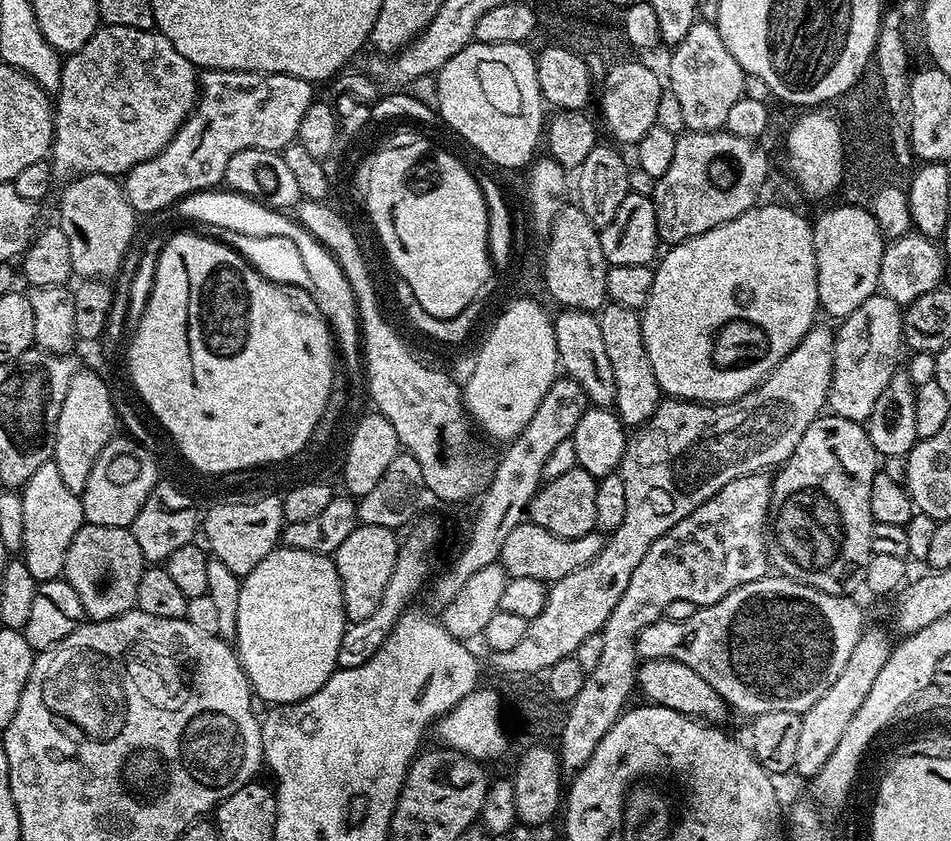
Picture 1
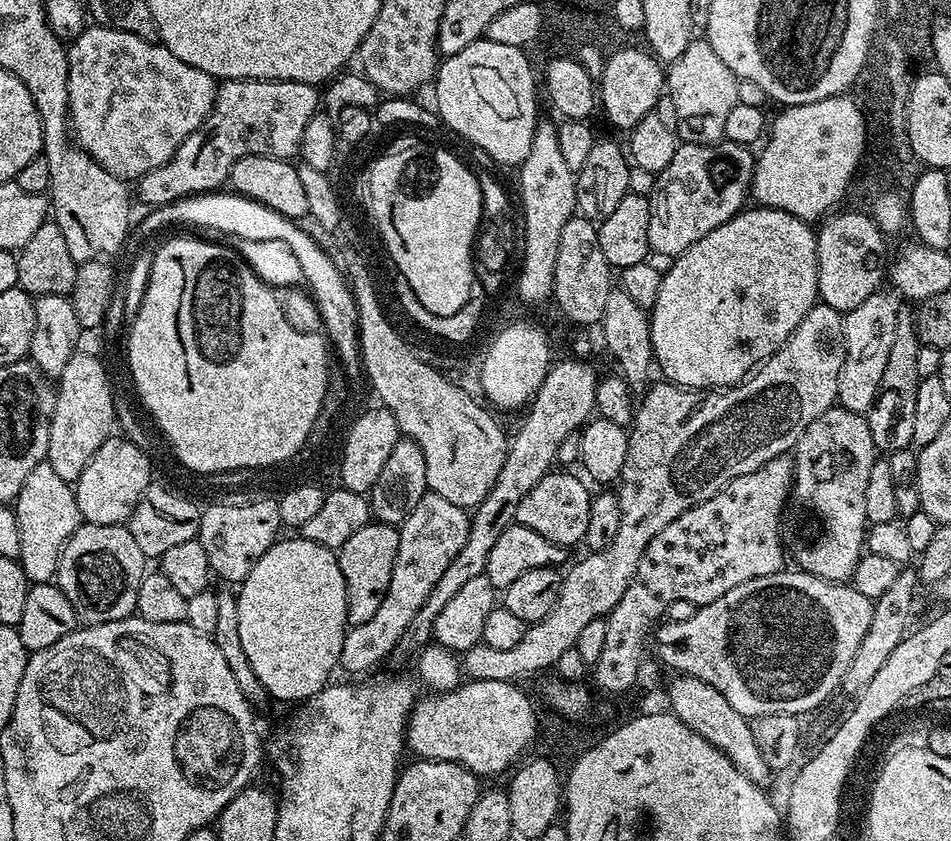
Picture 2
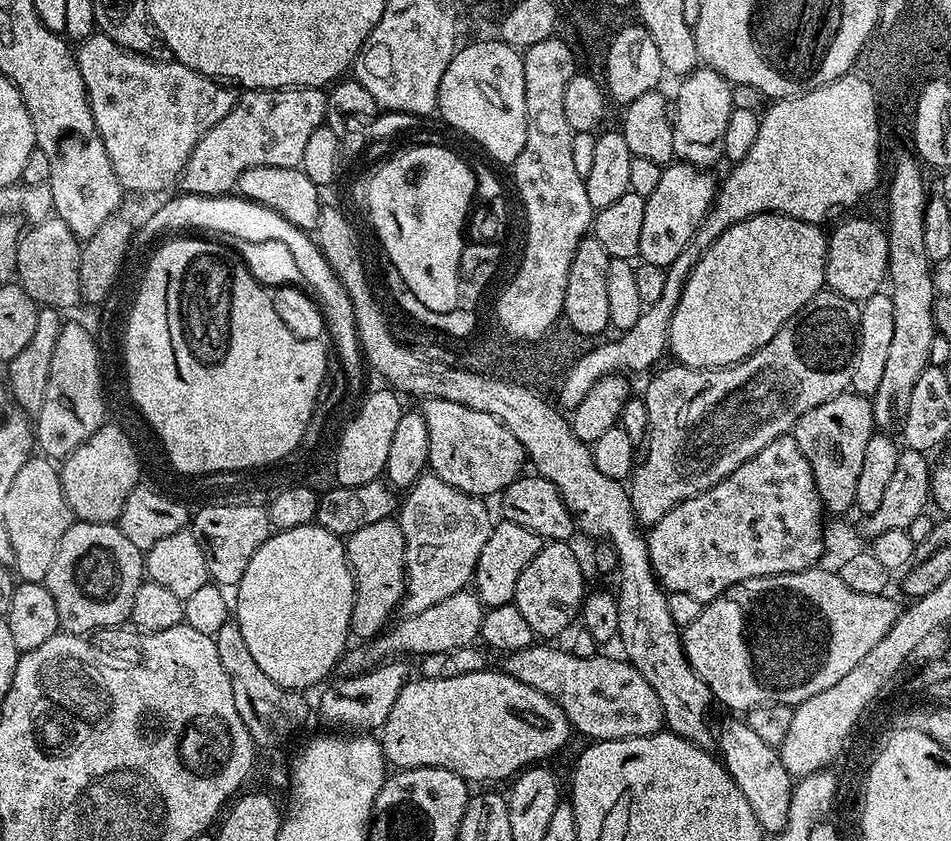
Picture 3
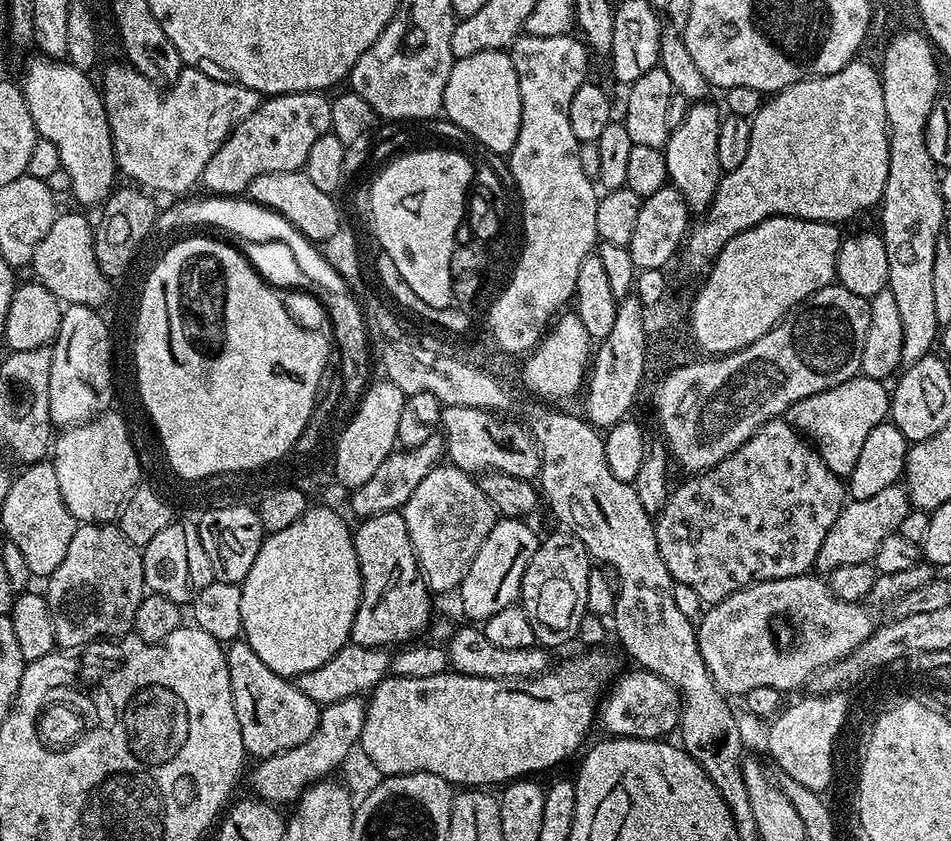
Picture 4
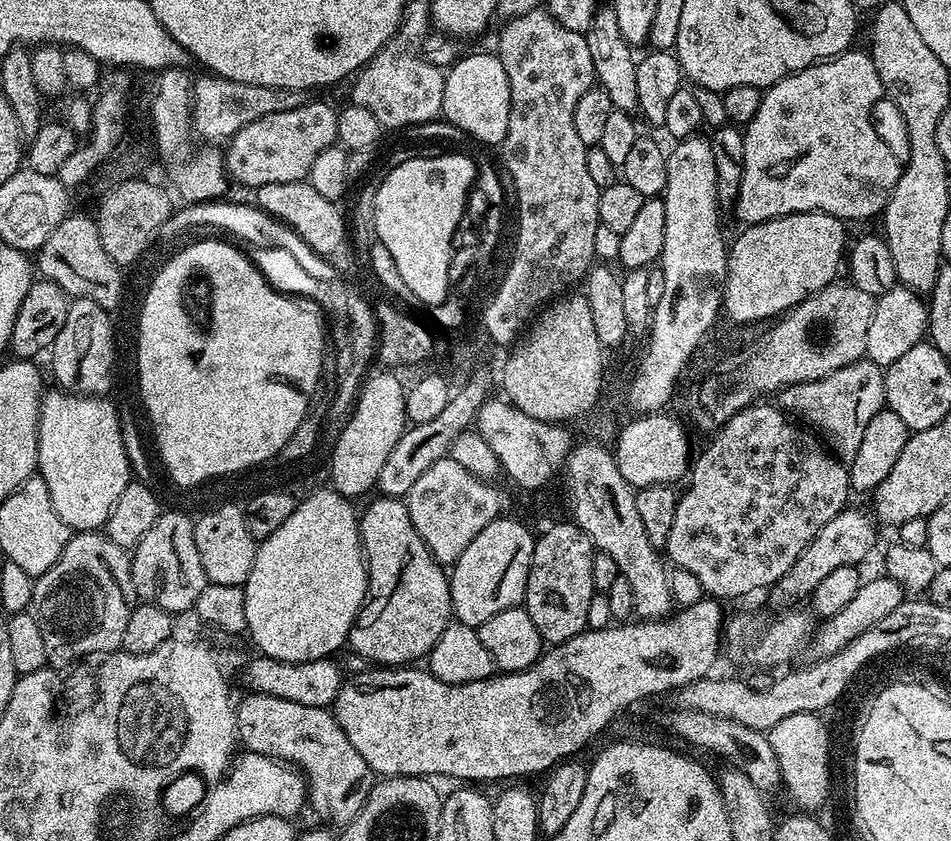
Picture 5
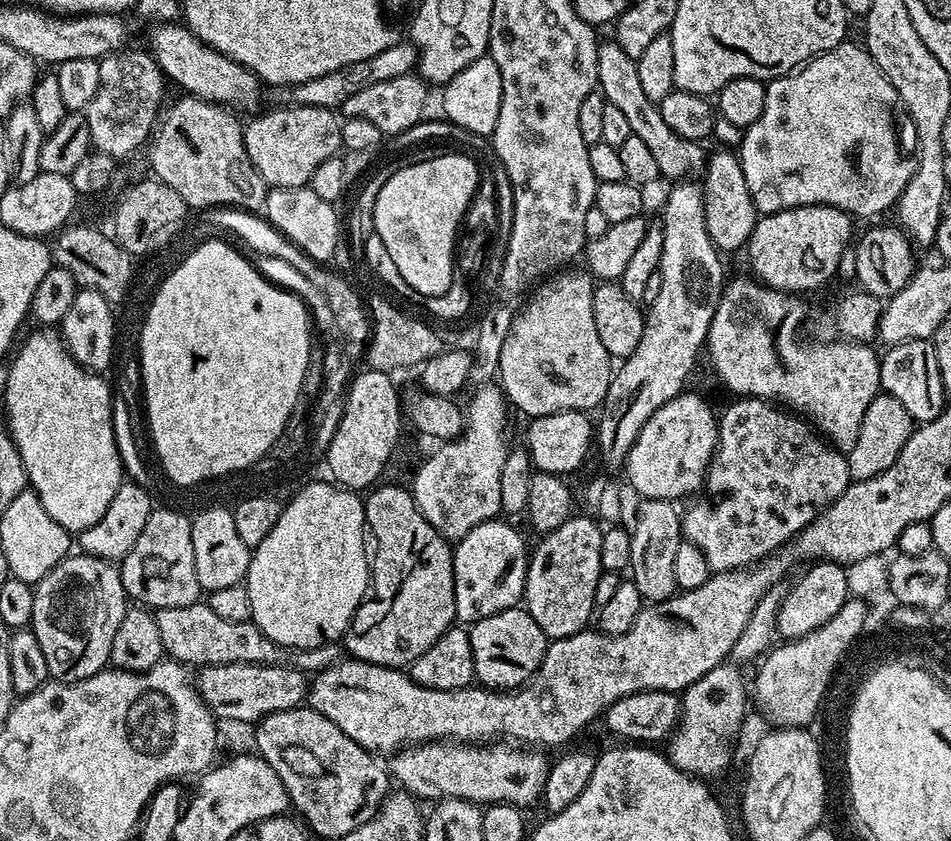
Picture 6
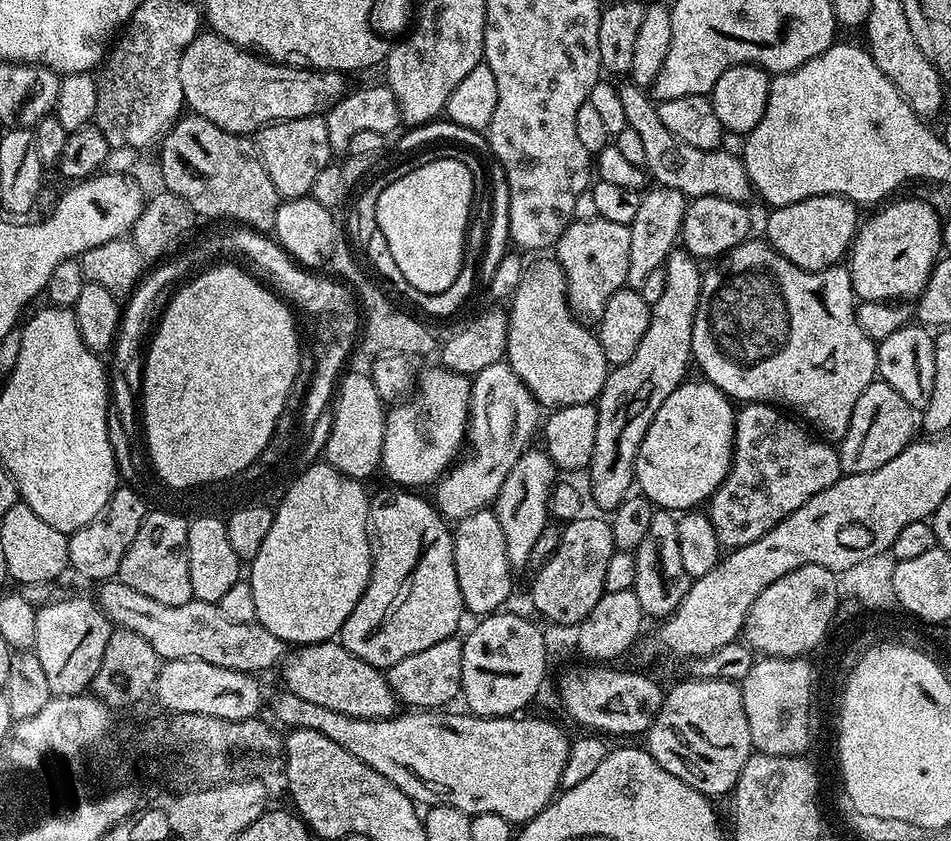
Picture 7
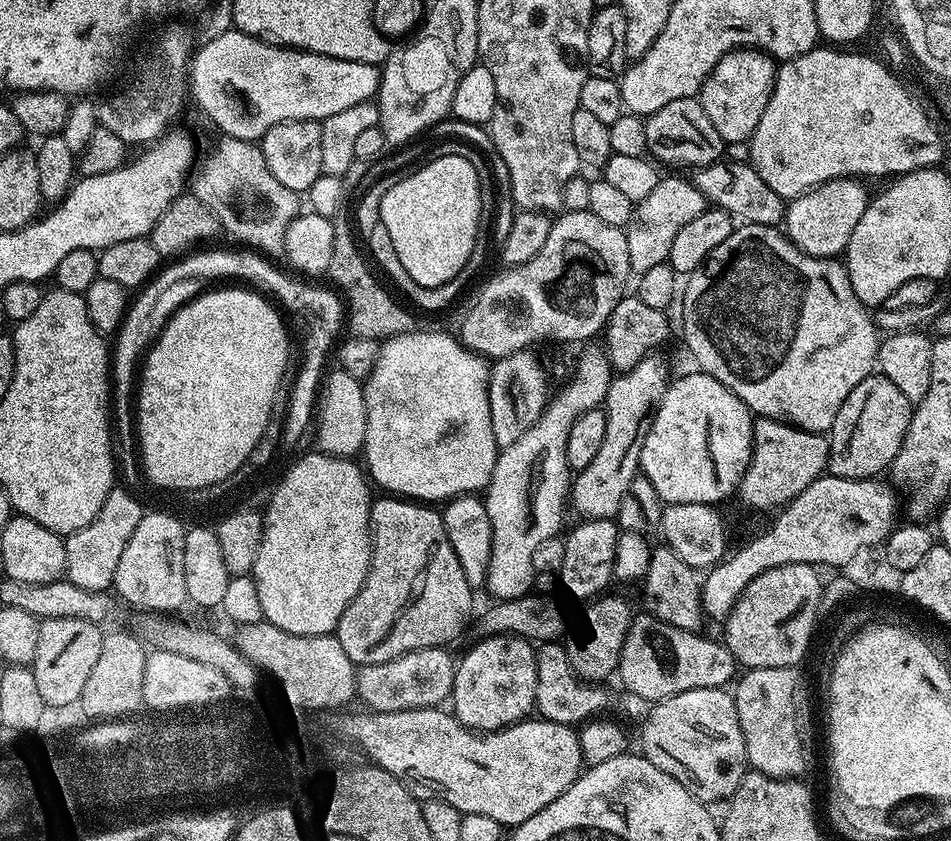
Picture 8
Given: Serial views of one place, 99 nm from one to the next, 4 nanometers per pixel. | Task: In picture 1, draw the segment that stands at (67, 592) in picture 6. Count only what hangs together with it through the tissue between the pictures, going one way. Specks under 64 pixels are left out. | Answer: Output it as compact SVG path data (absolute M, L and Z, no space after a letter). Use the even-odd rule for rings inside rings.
M85 522L70 542L62 576L74 588L74 594L78 594L78 599L84 607L85 617L89 621L113 620L115 616L123 616L124 613L136 608L138 578L142 578L145 567L146 561L142 550L138 550L138 542L134 542L134 534L128 528L94 526Z

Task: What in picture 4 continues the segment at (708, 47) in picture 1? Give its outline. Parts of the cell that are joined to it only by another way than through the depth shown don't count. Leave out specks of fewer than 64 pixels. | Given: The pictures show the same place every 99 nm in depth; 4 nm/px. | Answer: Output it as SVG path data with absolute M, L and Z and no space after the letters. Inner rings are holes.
M693 103L684 121L669 131L668 141L662 149L671 187L679 190L680 197L696 214L707 212L708 203L714 198L722 175L718 162L718 126L722 119L722 112L719 107L716 109L710 103Z

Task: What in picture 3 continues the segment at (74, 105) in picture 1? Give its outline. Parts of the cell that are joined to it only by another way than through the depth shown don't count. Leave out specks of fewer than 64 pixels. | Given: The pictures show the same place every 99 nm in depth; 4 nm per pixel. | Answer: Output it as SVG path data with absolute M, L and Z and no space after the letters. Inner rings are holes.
M93 34L79 41L75 54L98 134L106 146L106 154L110 154L110 162L121 189L127 191L129 188L132 192L160 192L171 184L173 187L184 172L196 143L203 138L206 130L222 122L222 118L226 118L226 114L230 114L238 102L235 87L204 76L172 58L151 60L142 54L134 54L103 34Z

